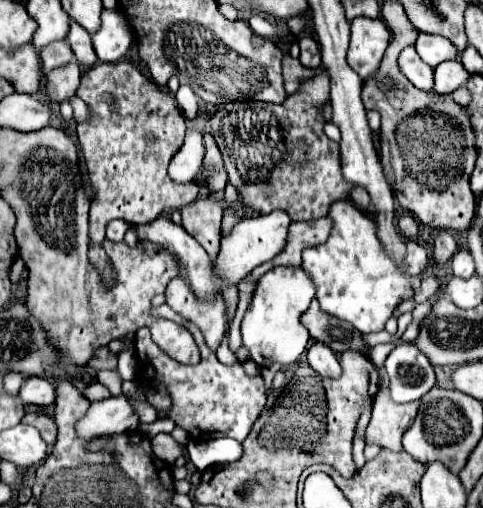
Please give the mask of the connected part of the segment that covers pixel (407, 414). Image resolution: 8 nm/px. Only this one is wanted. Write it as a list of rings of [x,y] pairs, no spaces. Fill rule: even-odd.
[[[387,388],[379,390],[373,402],[373,416],[365,430],[365,440],[375,442],[381,448],[401,452],[401,436],[413,424],[419,402],[395,404],[387,398]]]

